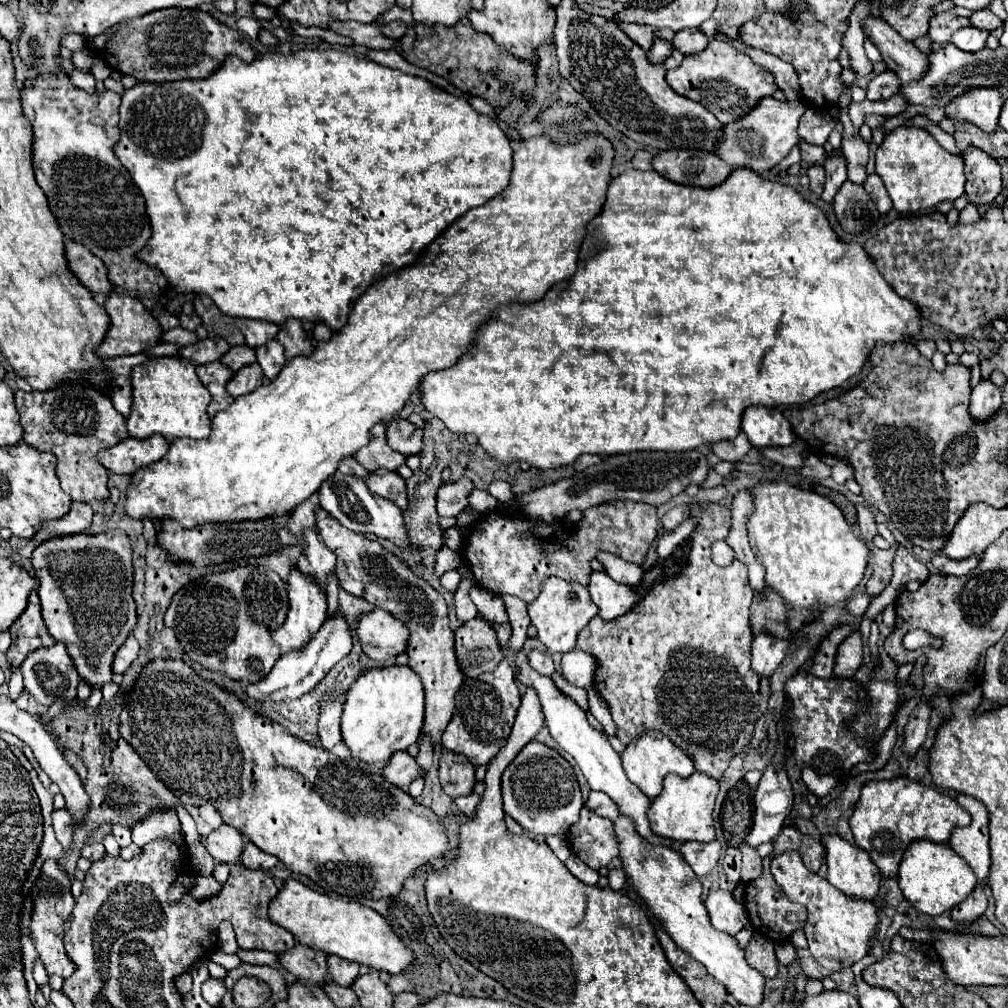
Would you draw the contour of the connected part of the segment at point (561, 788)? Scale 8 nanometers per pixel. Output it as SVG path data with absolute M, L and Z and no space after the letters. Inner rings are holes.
M530 741L502 773L502 799L506 815L536 837L566 833L578 821L582 809L574 769L558 751L538 741Z

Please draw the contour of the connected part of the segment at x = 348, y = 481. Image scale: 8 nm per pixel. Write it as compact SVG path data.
M336 471L334 475L330 475L330 479L326 479L322 483L322 487L318 489L318 497L320 497L320 505L334 519L338 519L346 529L356 531L356 533L374 533L376 537L394 541L402 549L406 547L406 529L402 525L402 511L390 499L384 499L384 497L372 493L366 487L364 479Z

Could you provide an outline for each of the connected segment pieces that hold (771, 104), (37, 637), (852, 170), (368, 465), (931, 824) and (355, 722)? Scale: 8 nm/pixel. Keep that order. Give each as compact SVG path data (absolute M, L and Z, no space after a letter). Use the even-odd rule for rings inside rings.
M774 97L762 99L762 103L738 123L728 123L722 135L722 147L718 147L718 157L722 157L730 167L746 167L756 173L770 171L780 163L794 145L798 145L798 121L804 115L804 105L796 101L778 101Z
M30 593L28 597L28 607L26 611L12 623L10 627L12 635L12 645L6 651L6 659L10 669L20 667L22 661L28 657L28 653L40 649L40 647L50 647L54 645L54 637L48 633L42 613L40 613L40 599L38 593Z
M844 86L839 98L839 106L842 107L840 121L844 123L844 135L842 135L842 151L846 155L846 169L848 169L848 181L856 185L864 185L866 181L866 165L868 165L868 145L854 135L852 123L848 115L848 105L852 101L850 88Z
M376 423L370 429L370 443L360 447L354 453L354 457L366 471L374 471L374 469L380 469L380 467L384 467L388 471L396 471L400 465L406 463L404 455L400 455L398 451L388 447L384 423Z
M904 775L888 781L866 783L850 817L850 829L856 845L870 855L884 877L898 873L902 855L912 841L928 839L934 843L946 843L954 827L966 825L970 825L970 813L960 807L956 799Z
M408 665L366 669L350 685L342 713L342 737L354 759L386 763L394 751L406 751L418 741L424 723L424 689Z

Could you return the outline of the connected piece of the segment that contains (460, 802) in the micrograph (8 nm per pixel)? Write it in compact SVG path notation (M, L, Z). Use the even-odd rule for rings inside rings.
M468 793L466 797L462 795L462 797L454 799L456 807L458 807L458 809L460 809L460 811L462 811L466 817L474 817L474 811L476 811L478 801L480 801L480 795L476 795L476 793Z

